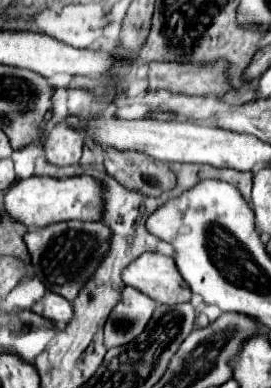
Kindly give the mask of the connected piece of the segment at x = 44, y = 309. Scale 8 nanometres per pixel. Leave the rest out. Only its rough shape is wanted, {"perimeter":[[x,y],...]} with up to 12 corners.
{"perimeter":[[45,292],[39,314],[57,326],[73,320],[71,302]]}

